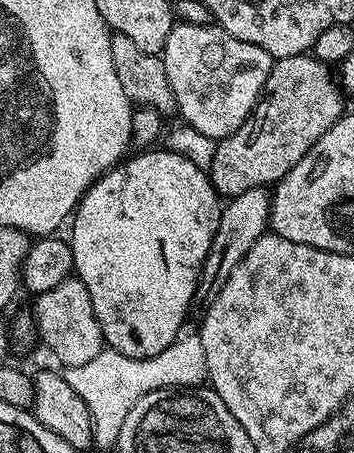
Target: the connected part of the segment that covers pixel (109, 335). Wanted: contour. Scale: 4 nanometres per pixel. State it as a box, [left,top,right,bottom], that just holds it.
[68,150,222,360]

